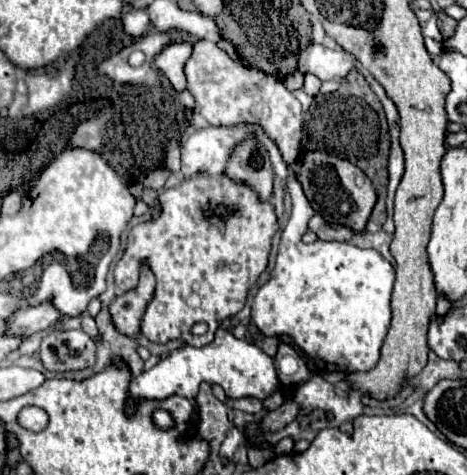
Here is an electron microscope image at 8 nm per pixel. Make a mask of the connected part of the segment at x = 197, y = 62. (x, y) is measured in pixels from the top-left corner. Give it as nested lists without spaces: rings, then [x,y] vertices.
[[[199,40],[185,63],[187,89],[195,97],[201,115],[211,125],[237,125],[241,121],[261,125],[267,135],[279,145],[283,159],[291,165],[301,149],[303,117],[301,103],[293,97],[283,81],[273,75],[253,69],[239,59],[231,59],[213,42]]]

